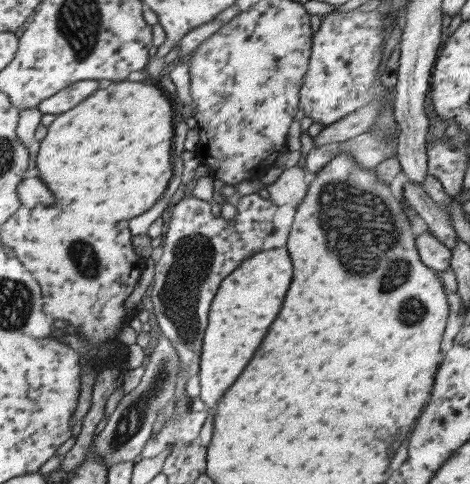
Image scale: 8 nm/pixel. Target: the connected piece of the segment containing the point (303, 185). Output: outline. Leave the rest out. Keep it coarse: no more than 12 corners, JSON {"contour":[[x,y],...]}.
{"contour":[[297,165],[267,186],[272,203],[297,207],[309,188]]}

